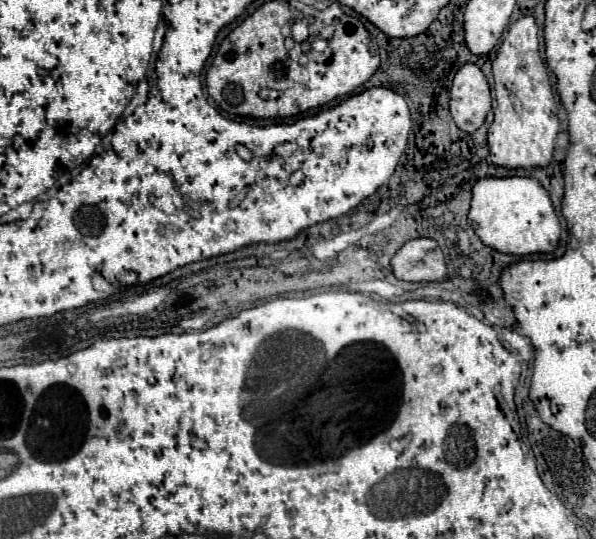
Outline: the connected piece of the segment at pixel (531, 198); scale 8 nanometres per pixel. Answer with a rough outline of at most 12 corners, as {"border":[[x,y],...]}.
{"border":[[533,178],[473,186],[469,224],[503,254],[549,254],[561,226]]}

